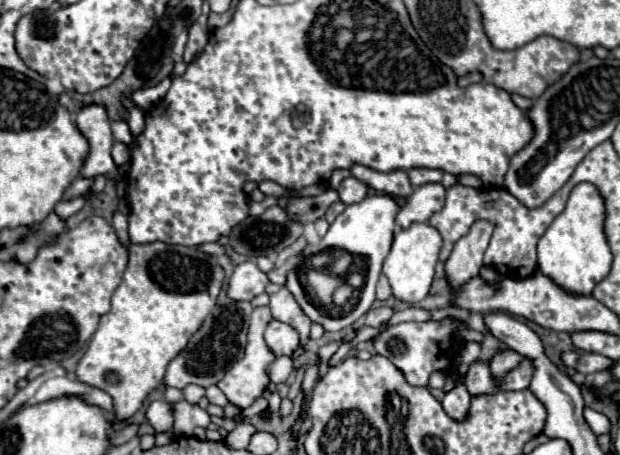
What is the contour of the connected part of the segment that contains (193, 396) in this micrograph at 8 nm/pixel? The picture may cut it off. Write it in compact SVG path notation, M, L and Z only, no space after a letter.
M189 384L183 389L184 398L189 402L196 404L205 396L206 390L200 386Z

